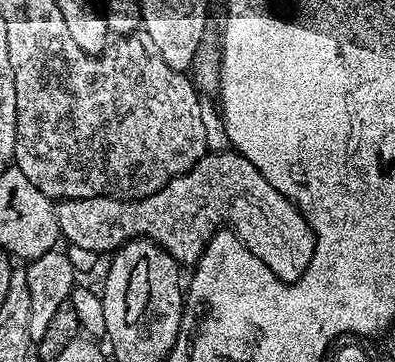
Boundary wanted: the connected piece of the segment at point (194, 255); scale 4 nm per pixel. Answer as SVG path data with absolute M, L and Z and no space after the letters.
M230 149L219 153L206 153L189 172L169 180L165 188L153 192L153 196L144 198L64 198L56 205L57 224L60 226L62 241L77 248L91 249L100 256L108 252L114 252L126 242L133 242L137 238L145 238L149 242L155 242L169 256L173 256L180 264L194 264L203 254L203 249L209 244L209 240L219 227L239 227L242 222L263 220L271 222L271 216L293 216L293 230L311 228L310 221L299 211L298 206L282 189L274 186L272 179L264 174L260 167L249 164L240 154Z

